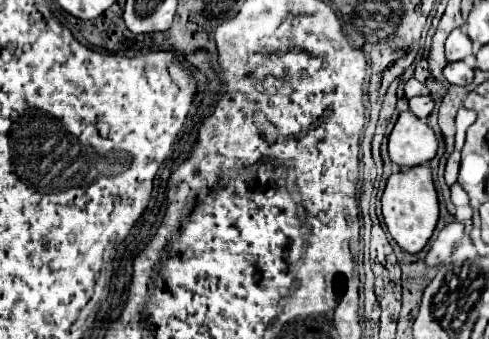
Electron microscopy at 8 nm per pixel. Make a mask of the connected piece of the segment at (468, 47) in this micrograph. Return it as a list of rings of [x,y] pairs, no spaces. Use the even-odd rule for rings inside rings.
[[[455,28],[445,42],[447,60],[455,62],[455,60],[463,60],[471,54],[473,54],[473,42],[467,38],[467,34],[461,28]]]

